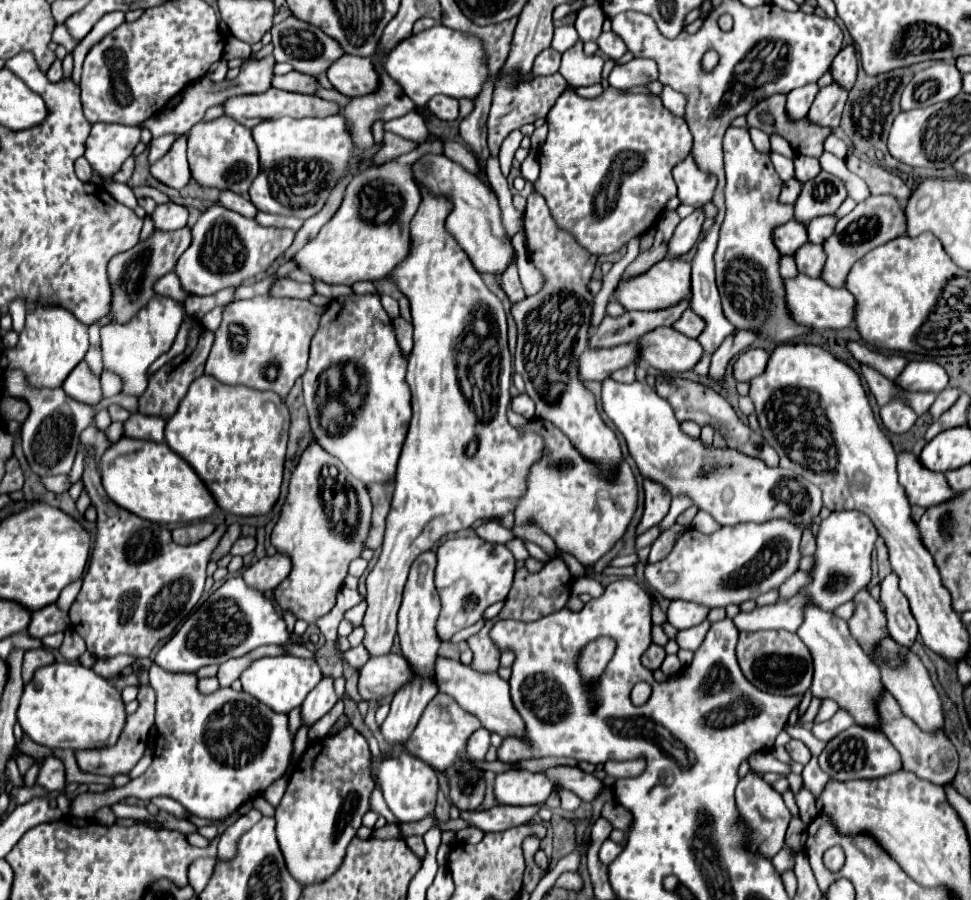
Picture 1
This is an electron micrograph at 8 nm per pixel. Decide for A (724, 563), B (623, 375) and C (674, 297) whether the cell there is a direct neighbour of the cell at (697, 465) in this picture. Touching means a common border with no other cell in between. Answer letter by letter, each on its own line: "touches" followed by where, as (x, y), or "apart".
A: touches (766, 520)
B: touches (621, 381)
C: apart

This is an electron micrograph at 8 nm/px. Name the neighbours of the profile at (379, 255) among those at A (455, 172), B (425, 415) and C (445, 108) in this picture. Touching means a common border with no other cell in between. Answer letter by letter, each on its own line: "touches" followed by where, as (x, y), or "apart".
A: touches (414, 178)
B: touches (408, 230)
C: apart

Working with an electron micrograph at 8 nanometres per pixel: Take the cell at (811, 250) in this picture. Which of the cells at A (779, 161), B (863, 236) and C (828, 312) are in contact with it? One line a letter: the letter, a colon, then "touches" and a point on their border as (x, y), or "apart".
A: apart
B: touches (824, 260)
C: touches (809, 275)

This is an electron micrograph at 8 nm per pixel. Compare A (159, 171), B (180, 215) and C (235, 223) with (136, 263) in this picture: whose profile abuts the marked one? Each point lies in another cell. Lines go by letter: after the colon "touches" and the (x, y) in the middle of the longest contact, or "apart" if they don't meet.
A: apart
B: touches (170, 231)
C: touches (185, 250)

